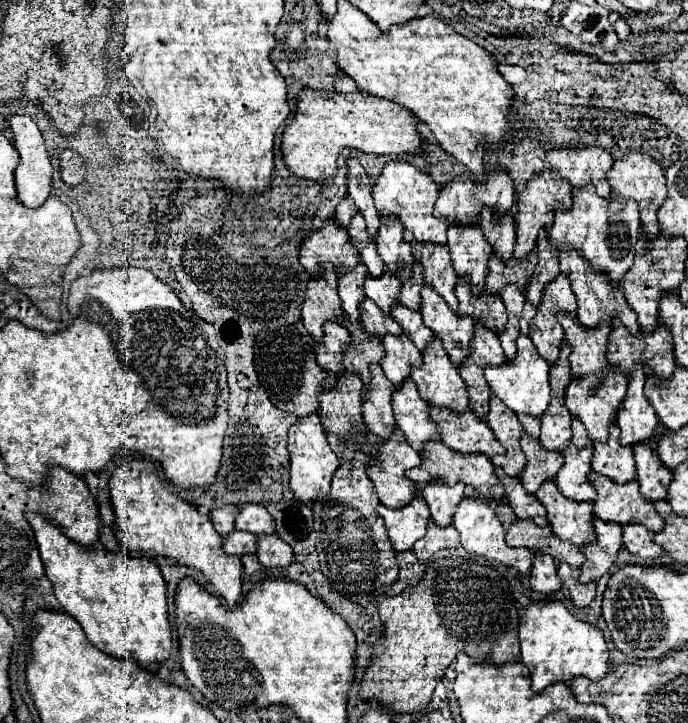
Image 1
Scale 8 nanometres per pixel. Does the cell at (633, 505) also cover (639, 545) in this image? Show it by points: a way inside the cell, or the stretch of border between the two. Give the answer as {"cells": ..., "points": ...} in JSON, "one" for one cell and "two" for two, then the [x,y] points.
{"cells":"two","points":[[622,526],[627,524],[640,524],[646,526],[653,533]]}

